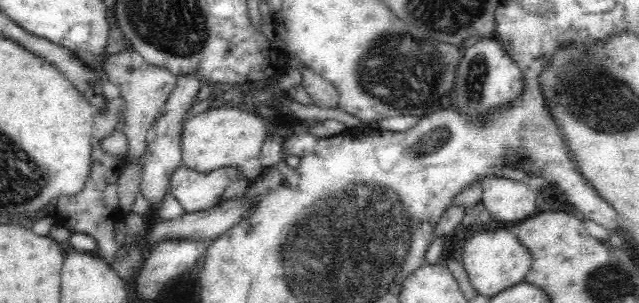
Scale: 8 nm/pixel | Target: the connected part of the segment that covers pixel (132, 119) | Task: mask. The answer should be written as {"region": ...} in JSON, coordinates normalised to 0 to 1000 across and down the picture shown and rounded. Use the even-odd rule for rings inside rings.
{"region":[[[199,158],[180,178],[166,178],[158,228],[166,234],[175,274],[188,287],[188,314],[197,340],[194,409],[188,419],[200,465],[200,515],[196,535],[224,538],[222,518],[230,465],[235,459],[243,389],[258,353],[261,323],[275,281],[277,251],[263,228],[230,208],[210,158]]]}

